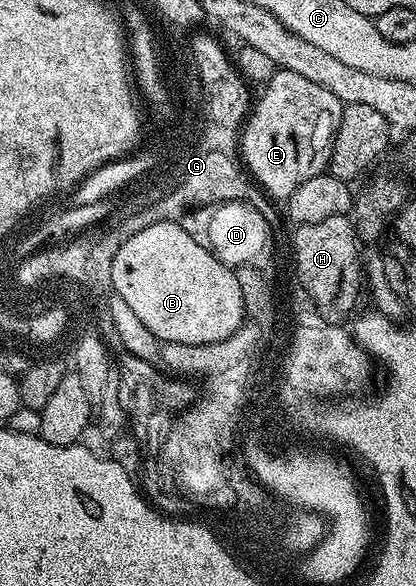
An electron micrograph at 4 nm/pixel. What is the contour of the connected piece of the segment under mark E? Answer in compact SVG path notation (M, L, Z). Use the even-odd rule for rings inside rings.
M277 69L269 81L264 84L265 92L261 95L261 100L254 102L251 107L251 114L248 116L247 122L244 124L243 130L239 136L239 151L244 157L244 166L247 168L248 174L259 184L262 191L274 200L288 200L291 193L295 193L295 189L299 189L299 185L303 185L303 181L307 181L311 177L322 174L329 166L329 154L333 148L333 135L337 132L337 126L341 120L341 109L343 104L335 97L335 93L327 93L327 89L323 89L323 85L315 85L315 81L307 81L307 77L299 77L299 73L291 73Z

